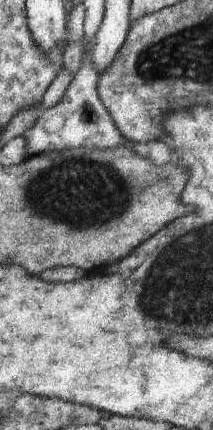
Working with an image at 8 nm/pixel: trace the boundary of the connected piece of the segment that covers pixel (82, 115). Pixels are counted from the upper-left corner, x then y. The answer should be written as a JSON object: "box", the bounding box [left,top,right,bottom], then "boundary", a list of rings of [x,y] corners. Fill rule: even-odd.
{"box":[24,50,126,155],"boundary":[[[83,50],[81,68],[77,76],[73,77],[67,87],[63,98],[53,107],[47,108],[37,122],[24,132],[27,140],[27,152],[31,155],[45,154],[45,152],[61,152],[76,148],[90,148],[93,150],[111,150],[126,143],[122,134],[113,122],[109,111],[105,108],[97,96],[98,73],[87,56],[87,50]]]}

